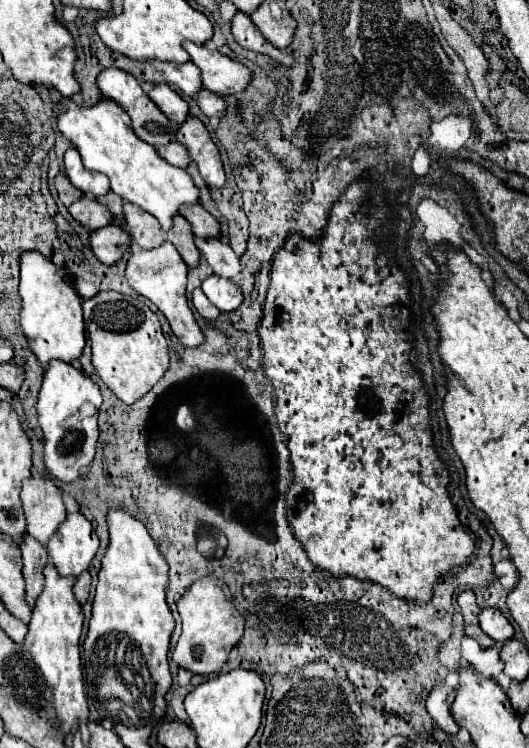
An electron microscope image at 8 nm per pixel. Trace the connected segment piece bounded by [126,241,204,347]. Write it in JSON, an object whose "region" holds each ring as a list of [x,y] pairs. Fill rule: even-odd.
{"region":[[[166,241],[156,249],[134,249],[128,259],[126,279],[134,291],[138,291],[146,299],[150,299],[166,315],[166,319],[172,327],[172,333],[180,339],[182,345],[196,347],[204,341],[204,335],[186,301],[186,271],[188,271],[188,267],[182,261],[182,257],[178,255],[178,251],[174,249],[174,245]]]}

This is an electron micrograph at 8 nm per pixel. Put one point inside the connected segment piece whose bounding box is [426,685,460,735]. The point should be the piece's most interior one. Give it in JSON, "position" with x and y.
{"position":[438,703]}

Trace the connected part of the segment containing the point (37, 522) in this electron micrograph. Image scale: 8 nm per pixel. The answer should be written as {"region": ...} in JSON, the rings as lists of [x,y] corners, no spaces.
{"region":[[[34,473],[32,481],[24,481],[20,497],[24,503],[28,535],[46,547],[60,523],[66,521],[60,489],[50,479],[42,479]]]}

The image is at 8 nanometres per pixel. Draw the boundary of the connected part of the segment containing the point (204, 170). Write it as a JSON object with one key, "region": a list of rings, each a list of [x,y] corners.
{"region":[[[188,117],[178,129],[178,141],[188,149],[192,161],[198,165],[198,171],[210,189],[224,187],[224,169],[218,147],[210,139],[204,123],[196,117]]]}

